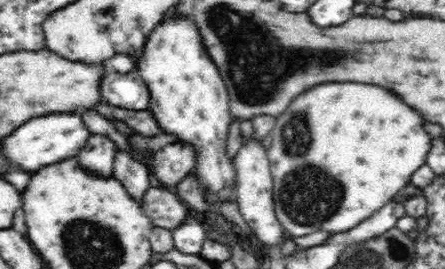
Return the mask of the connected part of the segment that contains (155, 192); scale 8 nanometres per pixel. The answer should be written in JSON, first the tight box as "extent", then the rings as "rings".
{"extent":[139,184,192,231],"rings":[[[156,184],[145,190],[139,204],[155,227],[172,231],[192,214],[187,204],[162,185]]]}

